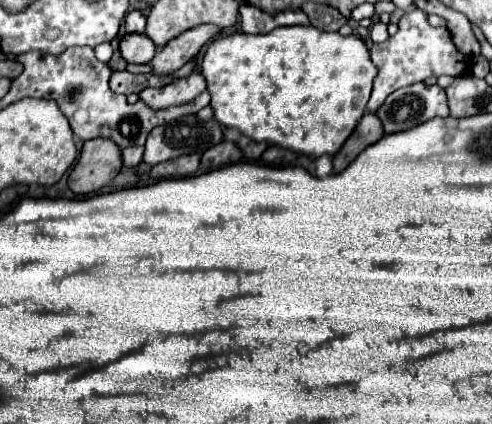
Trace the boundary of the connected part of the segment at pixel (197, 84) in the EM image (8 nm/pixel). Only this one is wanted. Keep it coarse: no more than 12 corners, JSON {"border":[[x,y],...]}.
{"border":[[200,71],[160,89],[146,87],[140,99],[152,109],[184,105],[206,89]]}

